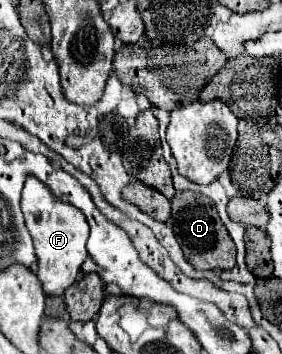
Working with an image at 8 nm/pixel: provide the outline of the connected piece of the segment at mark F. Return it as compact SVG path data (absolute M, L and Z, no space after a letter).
M27 176L23 194L21 194L21 212L25 216L27 230L33 238L35 254L37 254L37 276L43 284L45 294L61 296L65 288L69 288L77 274L81 272L81 264L87 258L87 236L89 236L89 224L85 220L85 214L79 208L73 208L71 204L65 204L65 200L59 200L41 184L41 180L35 180L35 176Z

